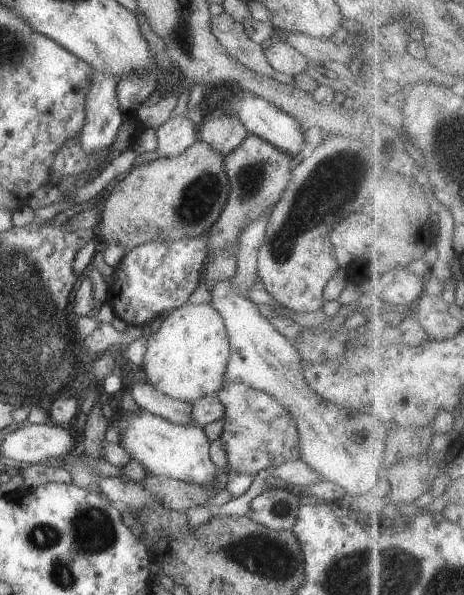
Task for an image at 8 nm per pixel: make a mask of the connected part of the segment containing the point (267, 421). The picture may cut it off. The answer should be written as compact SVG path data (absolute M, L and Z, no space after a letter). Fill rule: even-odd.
M245 384L223 386L216 396L224 405L219 440L231 470L255 476L263 469L300 458L299 434L290 413L274 397Z

